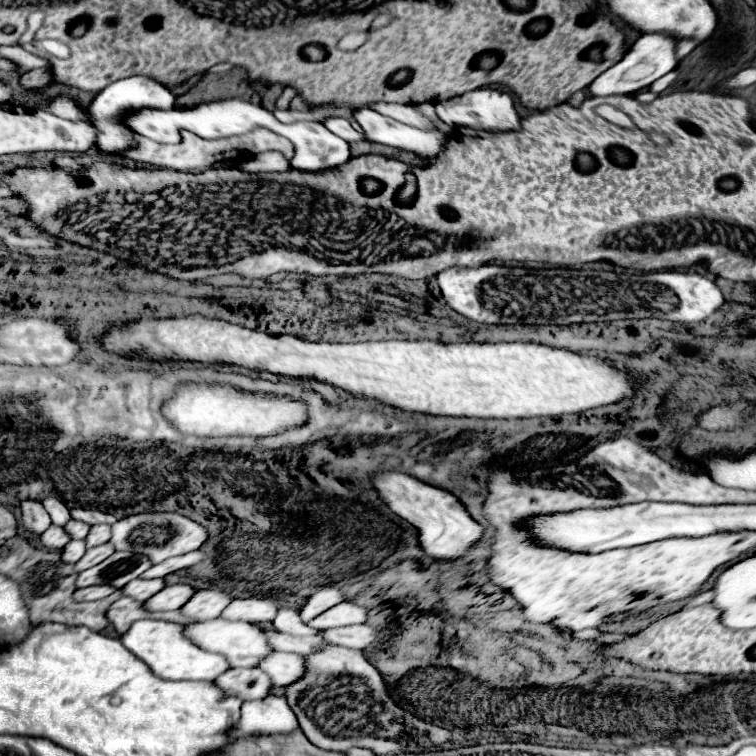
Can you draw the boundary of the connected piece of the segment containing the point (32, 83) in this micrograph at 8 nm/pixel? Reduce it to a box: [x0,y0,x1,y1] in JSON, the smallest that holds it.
[19,68,55,92]

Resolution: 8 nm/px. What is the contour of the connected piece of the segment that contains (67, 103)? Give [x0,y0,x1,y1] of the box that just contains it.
[41,96,93,124]

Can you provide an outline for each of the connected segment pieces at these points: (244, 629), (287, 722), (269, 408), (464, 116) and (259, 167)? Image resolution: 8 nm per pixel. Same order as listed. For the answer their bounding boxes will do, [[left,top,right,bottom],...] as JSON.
[[183,618,269,668],[229,694,299,738],[165,384,307,436],[435,88,521,132],[239,151,291,172]]

